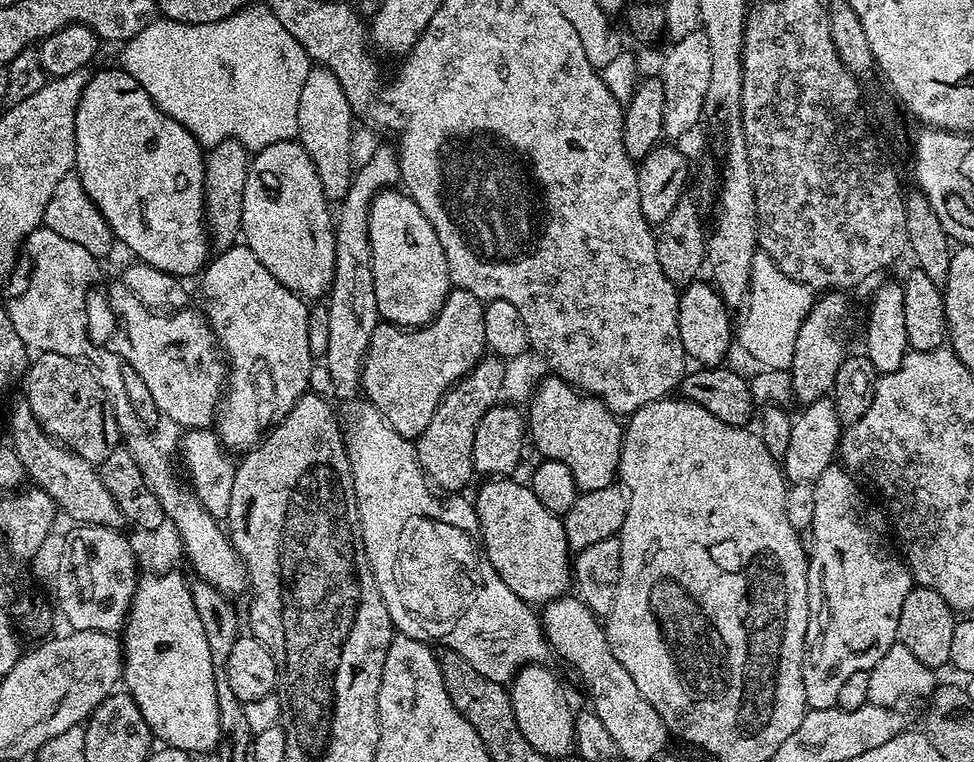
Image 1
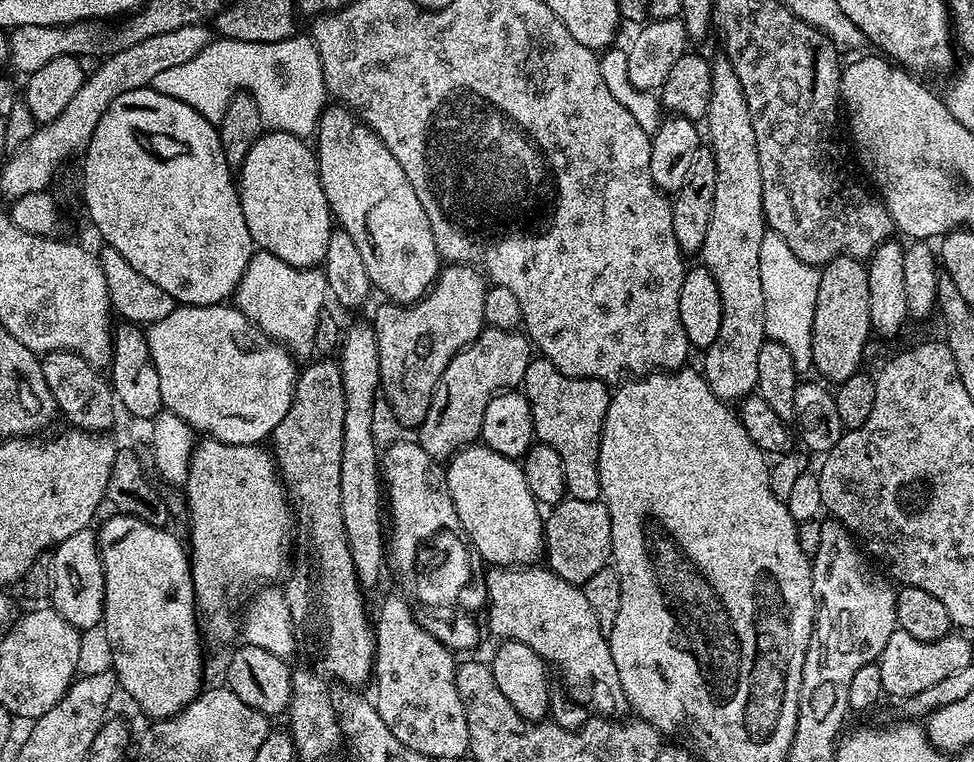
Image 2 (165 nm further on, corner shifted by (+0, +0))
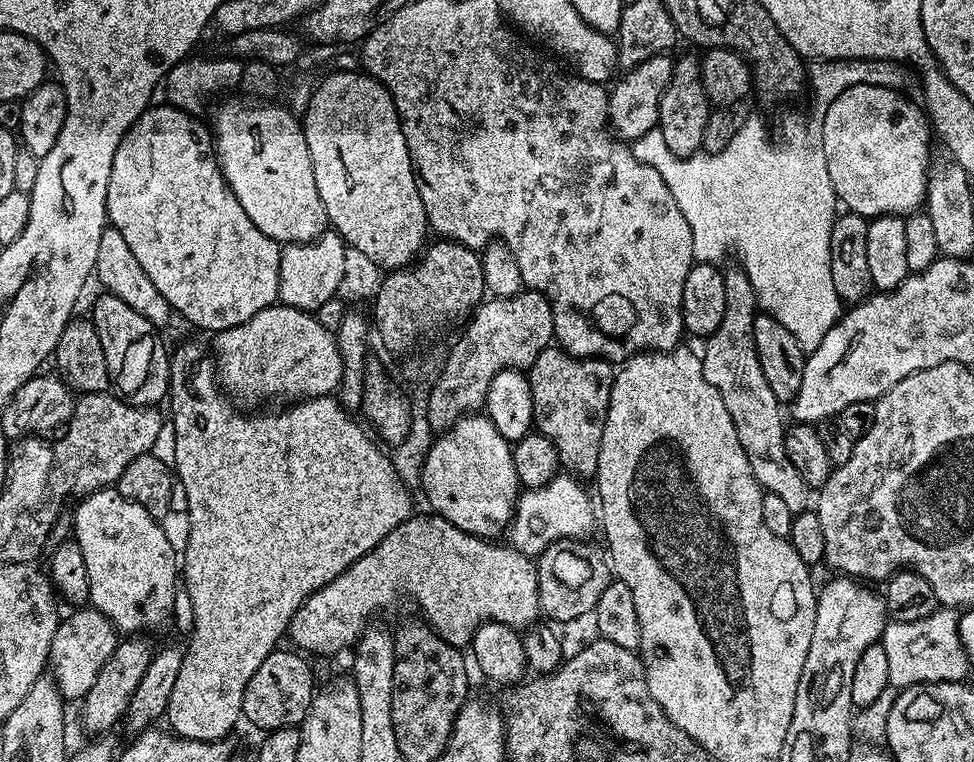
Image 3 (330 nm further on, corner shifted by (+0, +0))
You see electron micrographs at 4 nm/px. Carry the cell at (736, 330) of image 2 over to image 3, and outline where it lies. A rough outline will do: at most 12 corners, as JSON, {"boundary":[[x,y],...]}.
{"boundary":[[739,267],[724,272],[726,314],[702,351],[765,493],[793,514],[810,489],[787,447],[752,445],[782,402],[762,374],[758,305]]}

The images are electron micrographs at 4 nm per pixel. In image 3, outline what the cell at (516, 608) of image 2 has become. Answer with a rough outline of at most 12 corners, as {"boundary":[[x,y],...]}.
{"boundary":[[410,517],[288,623],[301,653],[351,649],[408,595],[461,650],[541,619],[511,546]]}

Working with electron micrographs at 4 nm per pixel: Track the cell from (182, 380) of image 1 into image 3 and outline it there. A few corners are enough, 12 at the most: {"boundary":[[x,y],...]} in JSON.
{"boundary":[[277,302],[215,333],[233,401],[333,395],[333,329]]}

